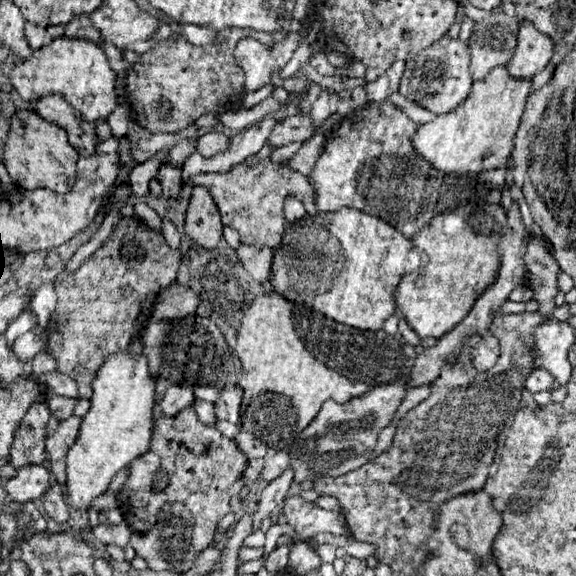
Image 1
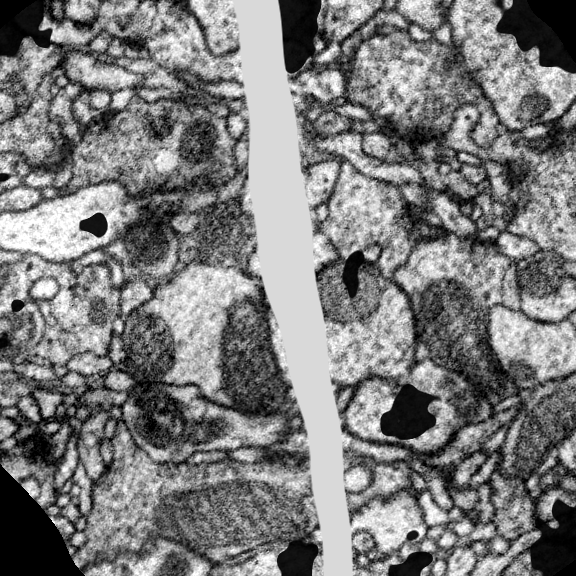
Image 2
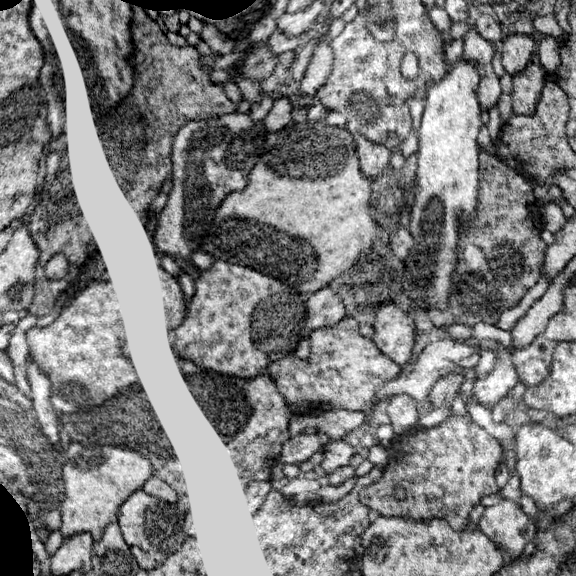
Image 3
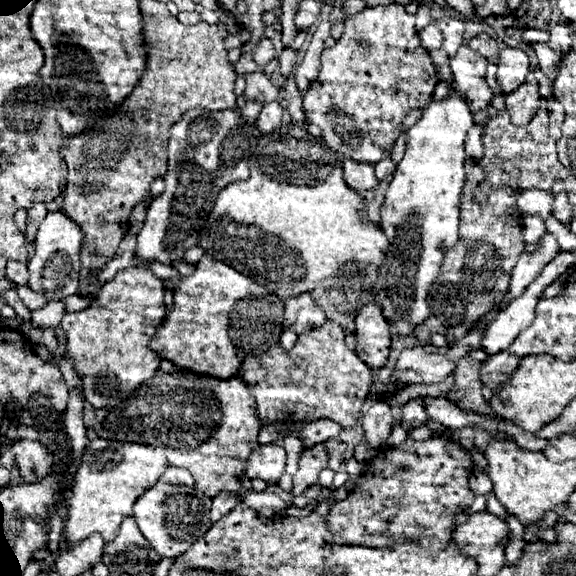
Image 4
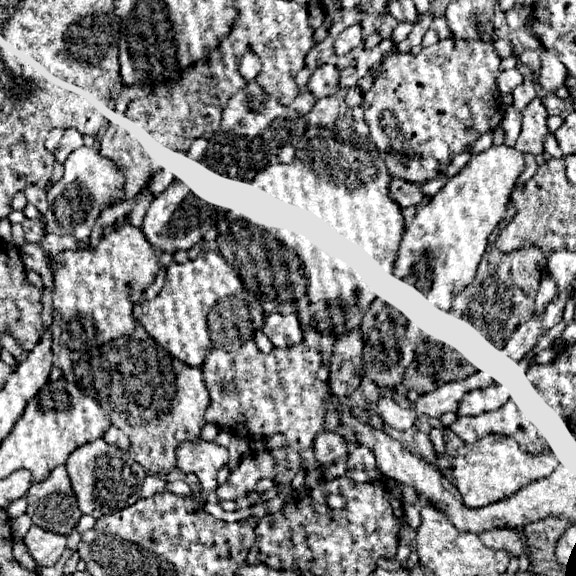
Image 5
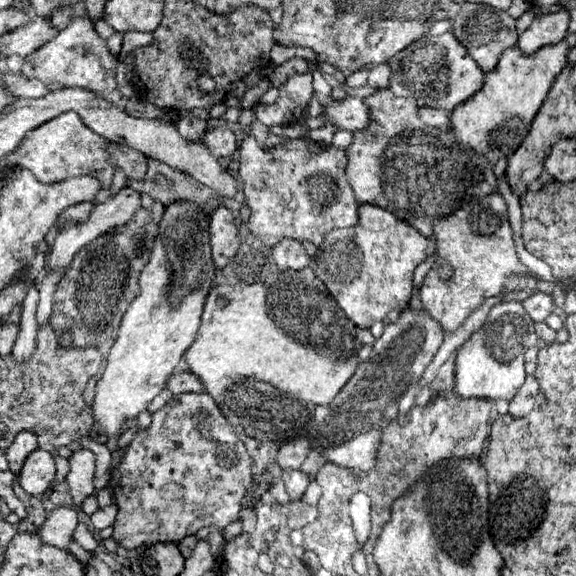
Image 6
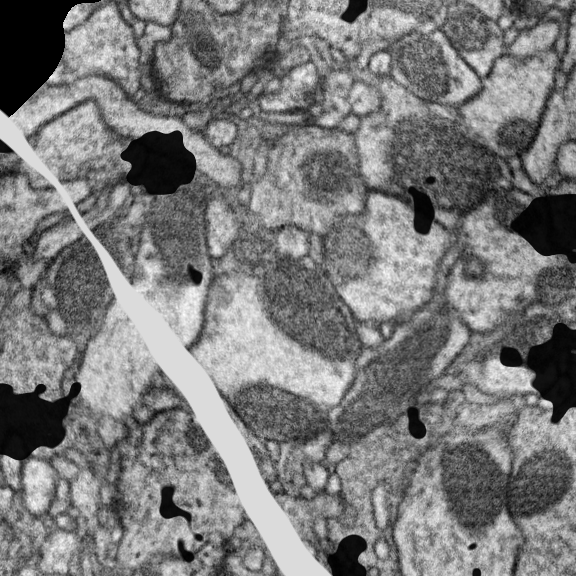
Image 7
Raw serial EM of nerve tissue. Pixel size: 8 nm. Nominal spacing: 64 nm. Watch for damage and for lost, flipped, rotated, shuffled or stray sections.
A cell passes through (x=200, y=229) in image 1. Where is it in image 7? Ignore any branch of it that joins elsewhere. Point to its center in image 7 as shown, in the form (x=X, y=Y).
(x=224, y=224)

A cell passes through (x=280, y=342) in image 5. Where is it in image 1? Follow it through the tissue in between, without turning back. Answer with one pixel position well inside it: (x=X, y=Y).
(x=256, y=262)

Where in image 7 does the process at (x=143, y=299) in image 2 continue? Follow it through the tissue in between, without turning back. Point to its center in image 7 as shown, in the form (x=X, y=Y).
(x=159, y=400)

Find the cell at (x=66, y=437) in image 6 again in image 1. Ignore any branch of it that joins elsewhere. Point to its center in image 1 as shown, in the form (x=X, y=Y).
(x=12, y=402)

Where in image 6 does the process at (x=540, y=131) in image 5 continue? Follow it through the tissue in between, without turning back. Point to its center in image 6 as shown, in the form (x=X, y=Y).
(x=81, y=482)

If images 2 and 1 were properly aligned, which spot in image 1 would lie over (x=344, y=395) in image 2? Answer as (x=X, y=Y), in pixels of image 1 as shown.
(x=403, y=324)

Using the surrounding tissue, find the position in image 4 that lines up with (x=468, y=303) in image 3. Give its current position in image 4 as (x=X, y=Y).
(x=440, y=311)

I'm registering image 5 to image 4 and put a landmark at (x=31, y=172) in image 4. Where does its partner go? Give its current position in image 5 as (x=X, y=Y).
(x=77, y=102)

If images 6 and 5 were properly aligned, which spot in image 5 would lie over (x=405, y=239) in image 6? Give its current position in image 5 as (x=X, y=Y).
(x=158, y=326)

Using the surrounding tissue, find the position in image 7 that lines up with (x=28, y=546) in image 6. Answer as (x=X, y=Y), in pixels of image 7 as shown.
(x=33, y=572)

